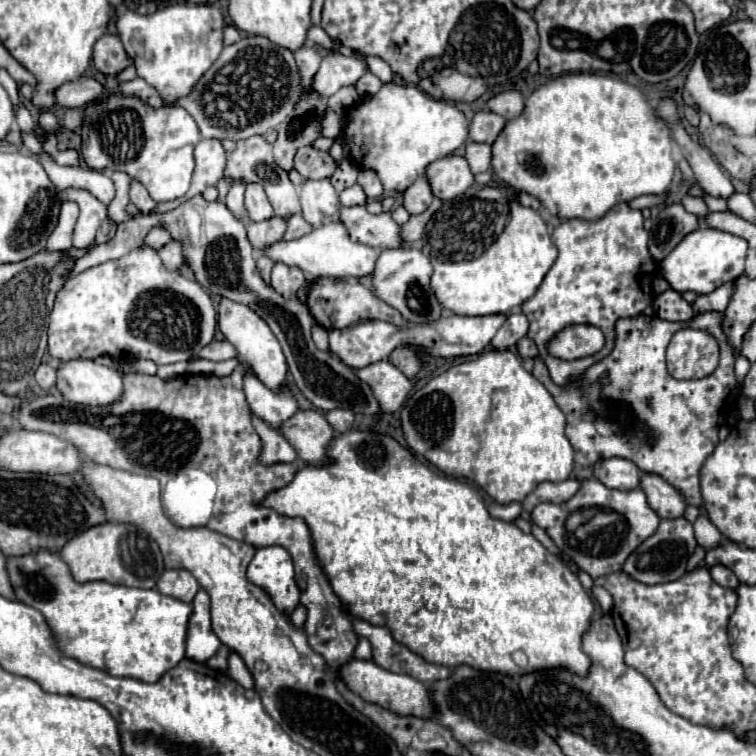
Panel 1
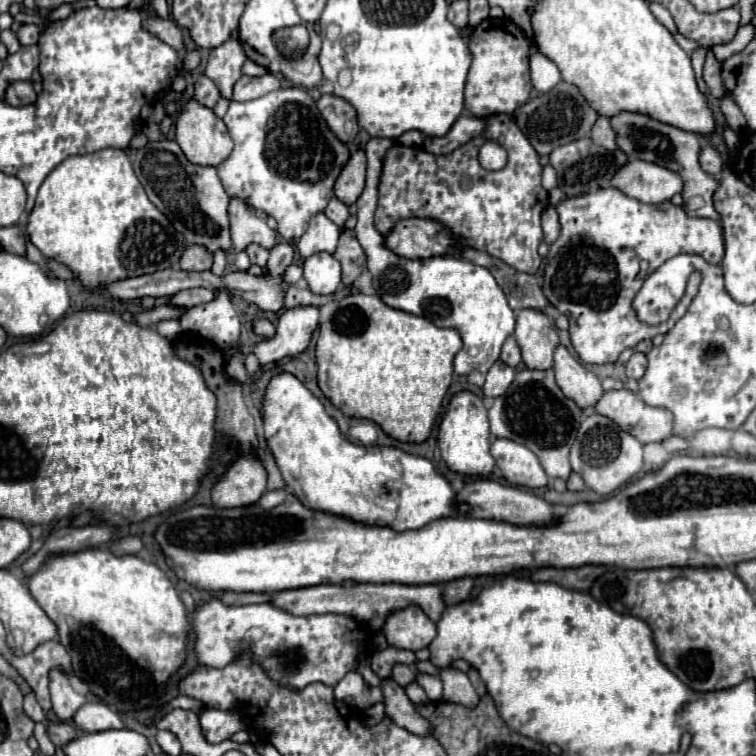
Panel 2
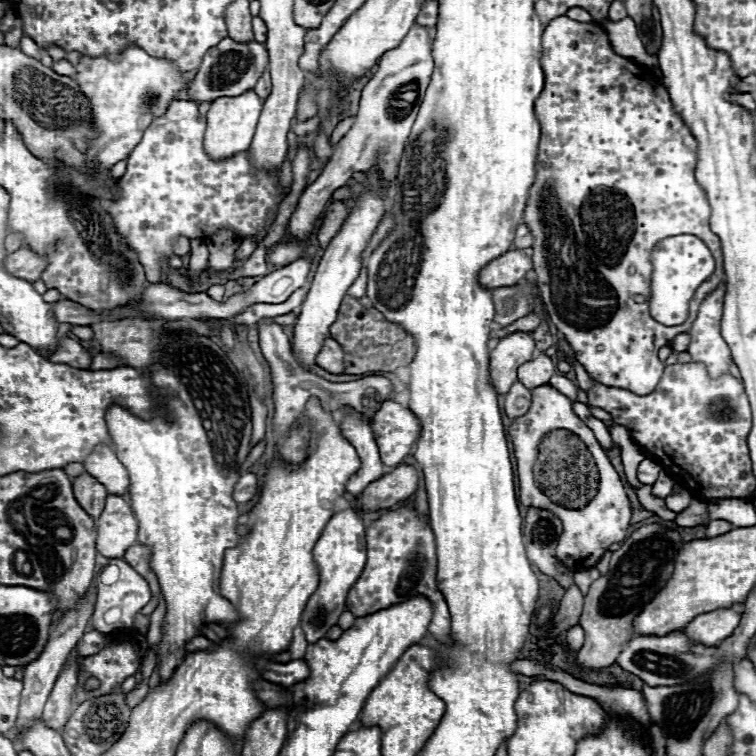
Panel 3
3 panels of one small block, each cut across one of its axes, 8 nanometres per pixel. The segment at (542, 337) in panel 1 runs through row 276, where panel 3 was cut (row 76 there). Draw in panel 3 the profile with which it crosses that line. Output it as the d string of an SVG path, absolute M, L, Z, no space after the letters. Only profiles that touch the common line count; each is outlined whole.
M568 16L554 18L548 24L548 28L544 30L544 36L542 36L540 66L544 70L544 90L538 96L534 108L536 108L536 116L538 116L540 128L542 128L542 138L540 138L540 152L538 152L538 162L536 162L536 182L530 188L528 204L526 204L526 210L524 210L524 222L528 224L528 228L532 230L532 236L534 236L532 262L534 262L534 272L538 274L536 286L538 286L538 290L542 294L542 302L546 306L546 312L548 312L552 324L564 334L564 338L568 340L568 344L576 352L574 354L576 360L584 366L588 376L592 380L598 380L600 384L610 386L610 388L626 388L626 390L634 392L636 396L646 396L650 392L654 392L654 388L658 386L658 380L662 378L662 372L664 372L664 368L656 368L658 350L662 346L668 346L674 340L676 334L686 332L692 326L692 322L694 322L694 320L686 320L680 326L664 326L664 324L656 322L650 316L648 304L636 304L636 296L638 294L642 294L642 296L650 294L650 274L652 274L650 250L660 240L664 240L668 236L678 236L678 234L698 236L700 240L706 242L706 246L712 250L712 256L716 260L716 270L708 278L708 294L724 278L720 240L710 230L710 204L708 204L704 188L694 178L696 164L698 164L698 156L696 156L698 154L698 142L694 140L690 128L684 124L682 116L674 110L672 100L668 96L668 90L654 78L650 68L646 68L642 64L638 68L638 64L634 60L616 54L612 50L612 46L610 46L606 30L600 24L596 24L596 22L576 22L576 20L570 20Z

